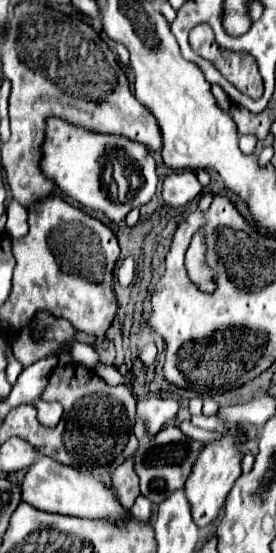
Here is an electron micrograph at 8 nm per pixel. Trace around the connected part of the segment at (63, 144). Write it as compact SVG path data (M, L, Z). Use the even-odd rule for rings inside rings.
M52 118L48 120L48 128L46 128L46 142L42 146L44 158L42 158L42 172L56 182L56 186L66 192L68 196L72 196L74 200L78 200L82 206L92 208L92 210L100 210L104 212L112 222L122 222L124 216L142 204L148 204L152 200L152 196L156 194L156 186L158 186L158 176L156 176L156 164L154 158L146 158L148 150L142 144L136 144L132 140L126 140L122 136L110 136L110 134L96 134L90 132L86 128L78 128L72 126L64 120ZM110 152L118 152L118 160L124 164L132 164L138 170L138 176L142 178L140 182L140 192L128 192L122 198L118 198L116 192L116 184L106 182L104 172L110 168L108 166L108 154Z

